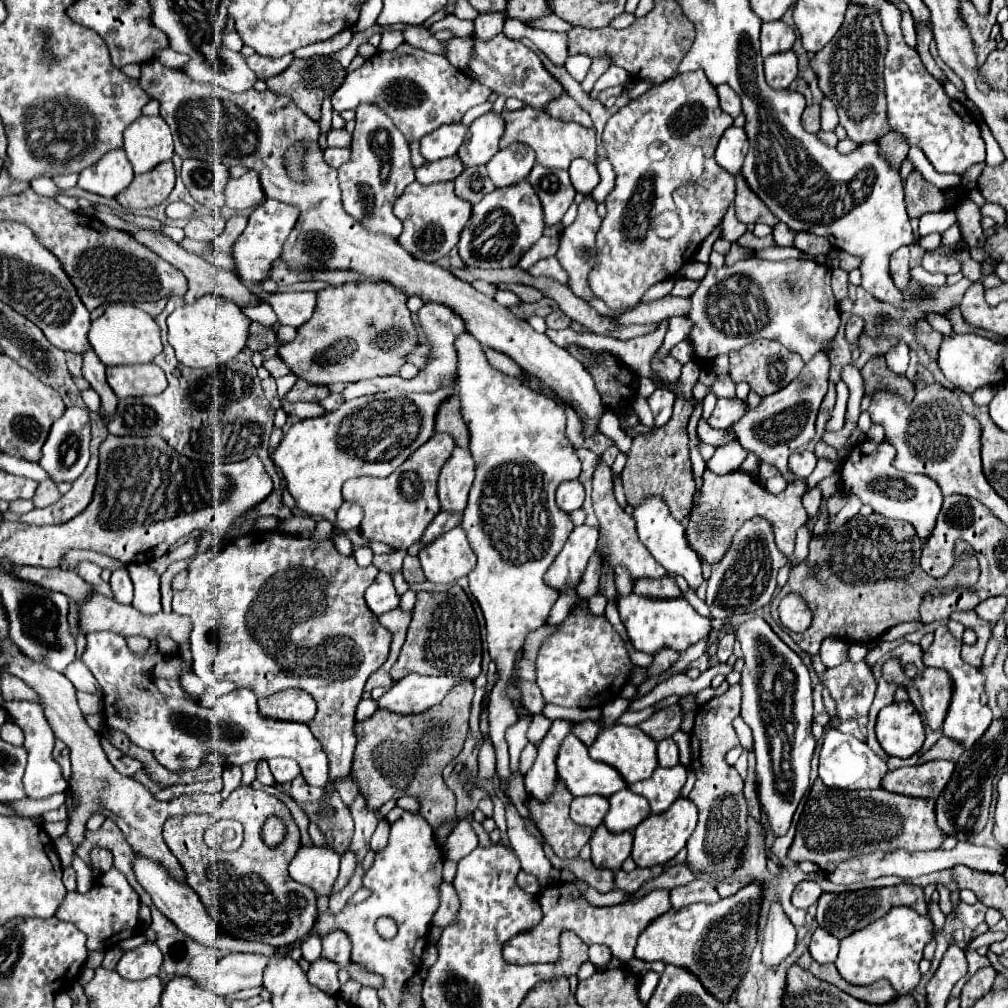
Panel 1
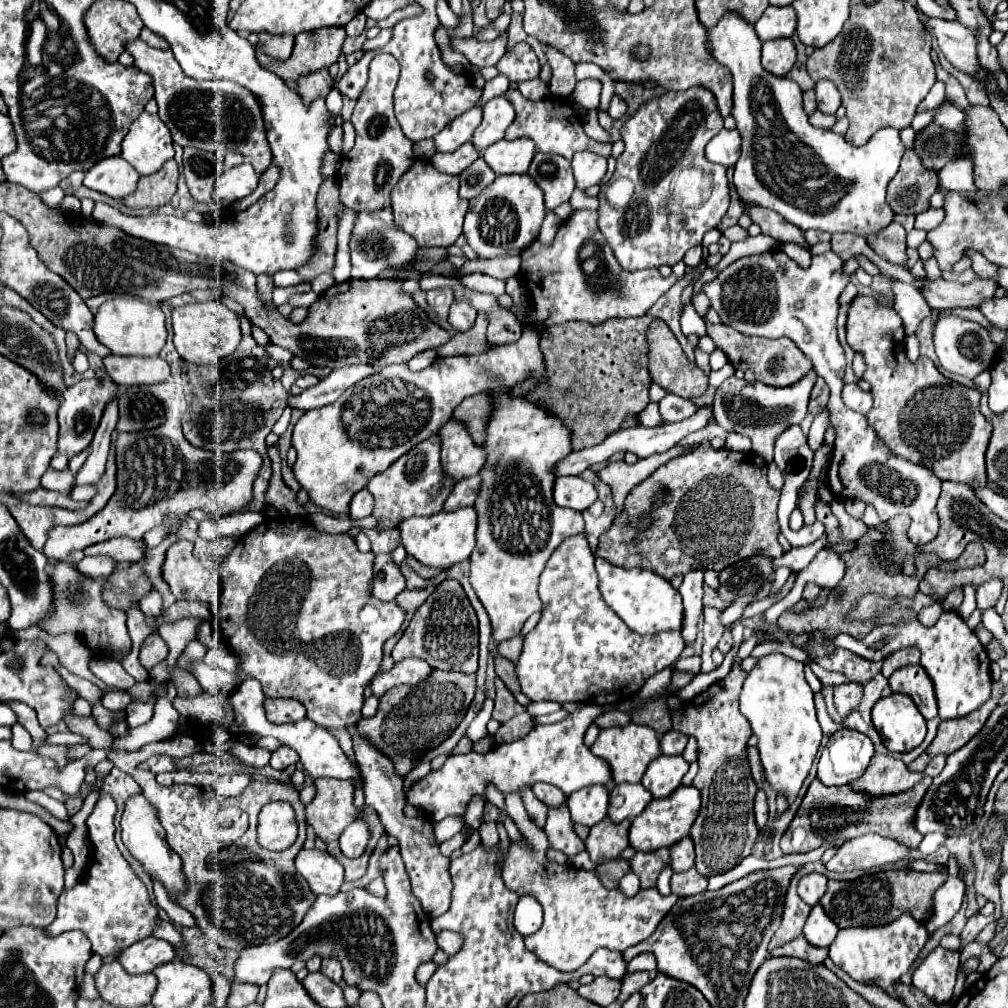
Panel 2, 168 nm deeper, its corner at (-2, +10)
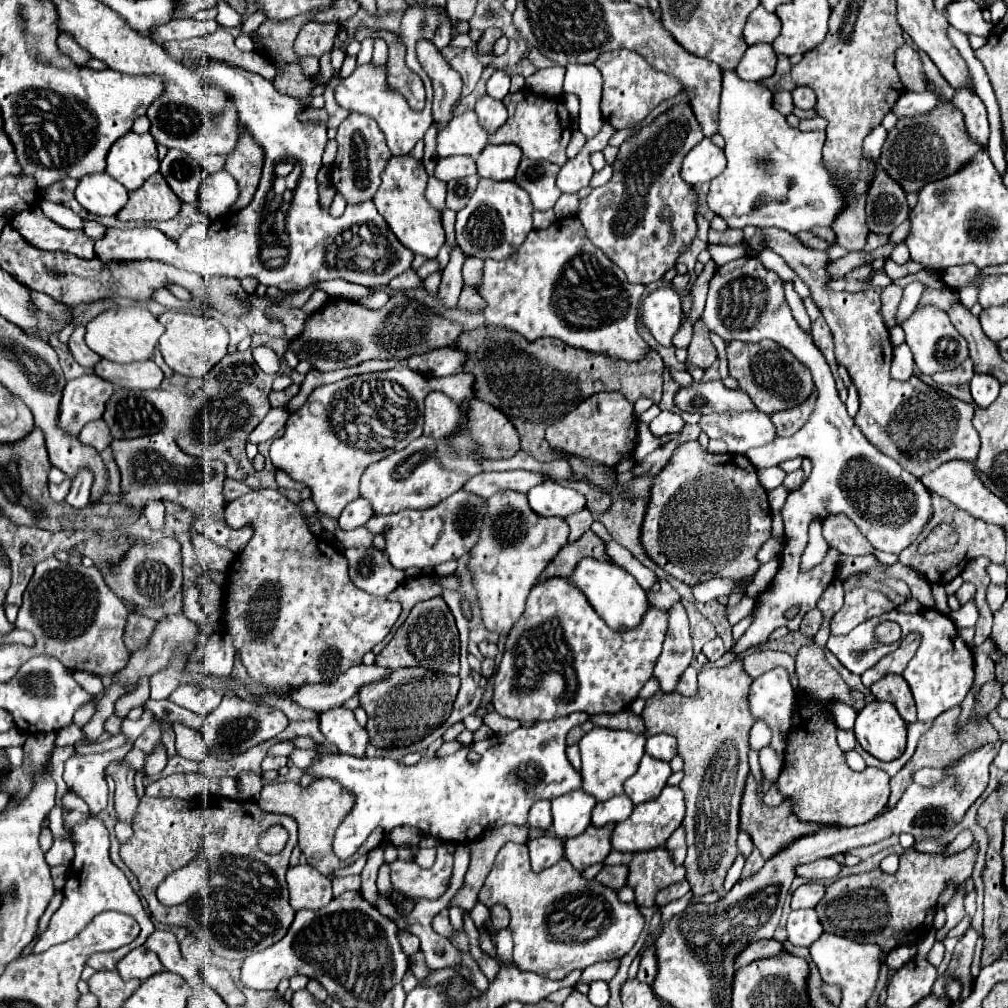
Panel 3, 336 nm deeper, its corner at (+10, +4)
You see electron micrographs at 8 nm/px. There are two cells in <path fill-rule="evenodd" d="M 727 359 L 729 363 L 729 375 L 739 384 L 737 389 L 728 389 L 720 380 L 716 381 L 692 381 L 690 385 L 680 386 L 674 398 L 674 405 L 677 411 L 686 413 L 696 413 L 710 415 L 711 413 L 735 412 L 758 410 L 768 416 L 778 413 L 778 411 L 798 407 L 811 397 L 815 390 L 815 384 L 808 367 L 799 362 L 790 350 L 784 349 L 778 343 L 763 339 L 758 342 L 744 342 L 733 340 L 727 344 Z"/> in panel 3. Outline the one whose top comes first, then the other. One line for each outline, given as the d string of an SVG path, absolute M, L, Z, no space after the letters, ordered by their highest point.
M770 339L758 342L733 340L727 344L726 351L728 373L739 384L738 389L747 393L756 410L768 416L798 407L816 392L809 368L805 367L803 362L799 362L790 350L784 349Z
M720 380L707 381L706 383L692 381L690 385L680 386L674 398L674 405L679 412L696 413L700 416L711 413L756 410L754 402L747 396L747 393L738 388L728 389Z

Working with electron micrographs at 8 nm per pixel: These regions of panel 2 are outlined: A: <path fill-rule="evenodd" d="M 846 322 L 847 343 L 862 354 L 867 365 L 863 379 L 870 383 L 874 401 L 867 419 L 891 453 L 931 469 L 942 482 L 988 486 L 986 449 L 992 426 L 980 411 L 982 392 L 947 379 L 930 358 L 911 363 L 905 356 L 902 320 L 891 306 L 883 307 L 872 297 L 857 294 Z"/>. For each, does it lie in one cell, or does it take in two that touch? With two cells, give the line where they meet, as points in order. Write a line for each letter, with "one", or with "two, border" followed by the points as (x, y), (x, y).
A: one

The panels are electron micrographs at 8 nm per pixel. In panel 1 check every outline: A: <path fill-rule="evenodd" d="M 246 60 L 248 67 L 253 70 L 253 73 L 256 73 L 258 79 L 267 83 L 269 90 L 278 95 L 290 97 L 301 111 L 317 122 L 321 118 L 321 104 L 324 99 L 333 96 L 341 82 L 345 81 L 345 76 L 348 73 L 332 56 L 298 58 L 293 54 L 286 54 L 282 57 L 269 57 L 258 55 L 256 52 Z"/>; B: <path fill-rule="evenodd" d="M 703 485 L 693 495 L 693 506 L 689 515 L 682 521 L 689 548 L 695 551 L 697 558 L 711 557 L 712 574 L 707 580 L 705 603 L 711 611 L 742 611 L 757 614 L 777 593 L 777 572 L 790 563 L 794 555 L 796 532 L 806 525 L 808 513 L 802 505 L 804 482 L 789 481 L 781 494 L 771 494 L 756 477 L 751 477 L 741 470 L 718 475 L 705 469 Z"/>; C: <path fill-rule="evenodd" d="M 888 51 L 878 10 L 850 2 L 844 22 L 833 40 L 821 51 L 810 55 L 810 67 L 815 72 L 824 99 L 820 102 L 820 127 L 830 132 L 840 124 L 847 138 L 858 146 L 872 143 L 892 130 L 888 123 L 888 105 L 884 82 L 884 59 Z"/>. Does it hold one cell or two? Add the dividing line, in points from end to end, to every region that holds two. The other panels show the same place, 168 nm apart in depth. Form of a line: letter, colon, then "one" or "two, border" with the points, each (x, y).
A: two, border (294, 57), (281, 72), (262, 79)
B: two, border (789, 558), (774, 544), (768, 522), (755, 516), (734, 533), (724, 555), (715, 563)
C: two, border (824, 98), (827, 98), (834, 105), (839, 123)

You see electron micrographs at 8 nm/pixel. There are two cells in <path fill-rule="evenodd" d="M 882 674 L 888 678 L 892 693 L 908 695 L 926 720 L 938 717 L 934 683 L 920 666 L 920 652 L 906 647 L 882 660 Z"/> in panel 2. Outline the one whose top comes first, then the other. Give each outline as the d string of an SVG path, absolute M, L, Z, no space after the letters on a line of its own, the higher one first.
M906 647L891 653L882 660L882 674L889 678L894 671L907 665L920 664L920 652L915 647Z
M920 664L897 669L888 678L892 693L908 695L926 720L938 717L934 683Z

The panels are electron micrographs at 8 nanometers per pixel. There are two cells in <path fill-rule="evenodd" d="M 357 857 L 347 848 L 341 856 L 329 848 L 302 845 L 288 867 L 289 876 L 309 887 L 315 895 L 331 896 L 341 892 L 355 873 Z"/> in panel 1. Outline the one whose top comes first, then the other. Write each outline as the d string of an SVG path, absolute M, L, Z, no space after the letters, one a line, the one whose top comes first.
M315 844L310 846L302 845L298 849L295 856L288 867L289 876L296 881L309 887L315 895L318 896L331 896L333 886L336 885L337 876L340 869L340 855L329 848L317 847Z
M347 848L340 856L340 869L337 876L336 885L333 886L333 893L341 892L344 886L348 885L350 878L355 873L357 867L357 857L354 851Z

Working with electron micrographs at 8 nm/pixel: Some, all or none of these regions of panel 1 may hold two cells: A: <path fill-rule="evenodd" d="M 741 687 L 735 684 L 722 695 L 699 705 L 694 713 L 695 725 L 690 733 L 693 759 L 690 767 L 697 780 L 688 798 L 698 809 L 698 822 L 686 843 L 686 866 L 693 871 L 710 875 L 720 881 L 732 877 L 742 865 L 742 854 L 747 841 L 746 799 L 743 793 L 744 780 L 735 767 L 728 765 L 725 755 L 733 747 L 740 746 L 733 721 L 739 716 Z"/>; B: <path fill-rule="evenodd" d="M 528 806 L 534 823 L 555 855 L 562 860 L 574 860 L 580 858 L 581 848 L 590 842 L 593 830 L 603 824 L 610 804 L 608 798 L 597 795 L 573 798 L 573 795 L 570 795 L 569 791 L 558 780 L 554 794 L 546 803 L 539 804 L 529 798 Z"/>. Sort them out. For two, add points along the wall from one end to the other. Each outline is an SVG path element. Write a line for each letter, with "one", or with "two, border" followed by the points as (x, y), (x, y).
A: one
B: two, border (573, 798), (569, 803), (569, 816), (579, 825), (585, 825), (592, 830)

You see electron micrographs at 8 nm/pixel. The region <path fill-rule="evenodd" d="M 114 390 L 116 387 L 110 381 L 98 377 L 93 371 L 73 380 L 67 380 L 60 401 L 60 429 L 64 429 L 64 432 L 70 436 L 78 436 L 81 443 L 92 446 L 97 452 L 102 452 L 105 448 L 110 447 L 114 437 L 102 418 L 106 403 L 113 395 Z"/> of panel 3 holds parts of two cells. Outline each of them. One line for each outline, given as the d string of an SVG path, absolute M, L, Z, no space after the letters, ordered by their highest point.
M93 371L67 380L60 401L59 426L70 436L78 436L83 426L103 418L106 403L116 387Z
M102 418L90 421L90 424L83 426L78 437L81 443L92 446L97 452L102 452L105 448L110 447L111 442L114 440L107 423Z

